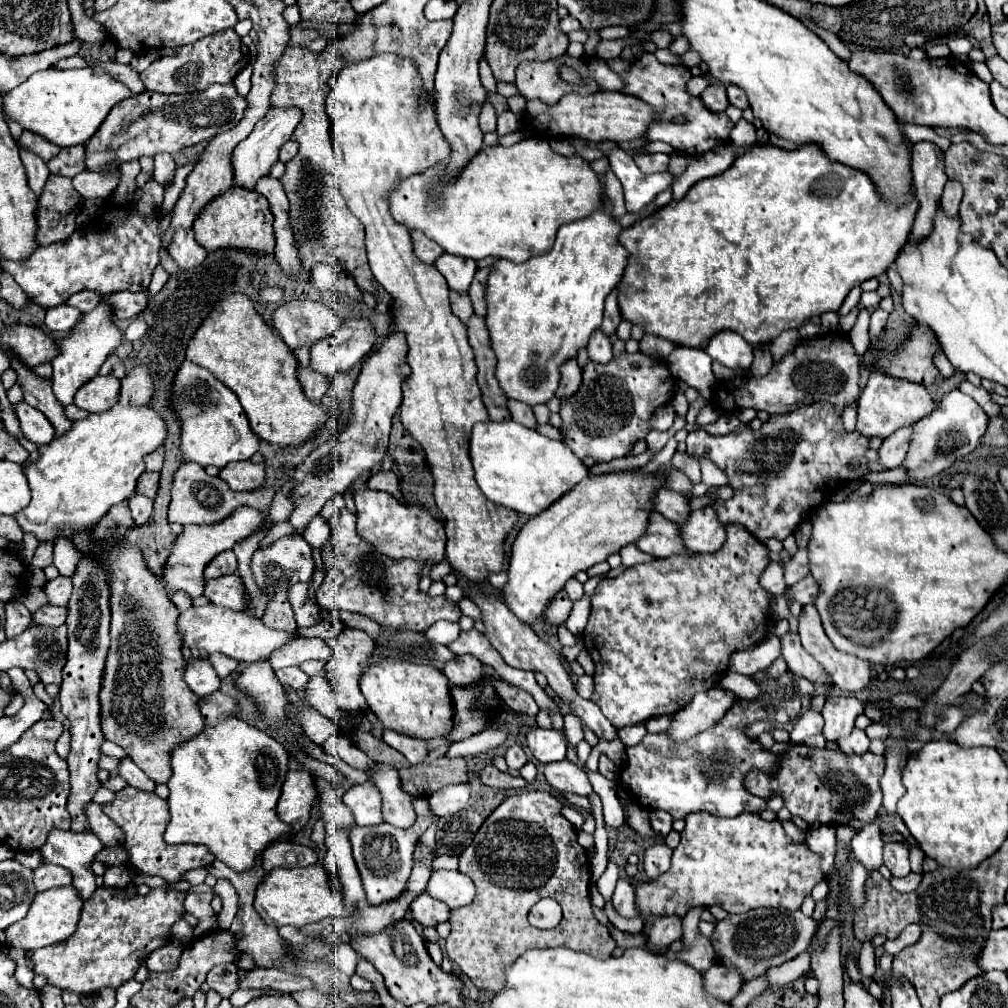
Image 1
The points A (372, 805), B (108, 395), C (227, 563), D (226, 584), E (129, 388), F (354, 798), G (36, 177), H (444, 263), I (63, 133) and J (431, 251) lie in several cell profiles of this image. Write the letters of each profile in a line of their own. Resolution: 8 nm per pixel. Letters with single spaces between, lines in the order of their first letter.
A F
B
C
D
E
G
H
I
J

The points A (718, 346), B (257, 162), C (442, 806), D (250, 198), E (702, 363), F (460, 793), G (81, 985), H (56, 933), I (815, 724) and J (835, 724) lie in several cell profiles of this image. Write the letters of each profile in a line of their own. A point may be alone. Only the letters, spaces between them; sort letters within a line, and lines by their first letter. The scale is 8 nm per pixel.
A
B
C F
D
E
G
H
I
J

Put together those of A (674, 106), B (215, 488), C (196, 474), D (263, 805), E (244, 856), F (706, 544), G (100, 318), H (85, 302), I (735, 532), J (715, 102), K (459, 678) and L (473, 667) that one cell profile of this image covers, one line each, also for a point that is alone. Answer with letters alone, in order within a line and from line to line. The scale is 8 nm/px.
A
B C
D E
F
G
H
I
J
K L

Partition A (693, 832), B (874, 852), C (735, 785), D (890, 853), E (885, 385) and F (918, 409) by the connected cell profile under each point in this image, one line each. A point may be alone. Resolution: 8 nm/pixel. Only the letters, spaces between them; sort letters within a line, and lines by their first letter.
A
B
C
D
E F

